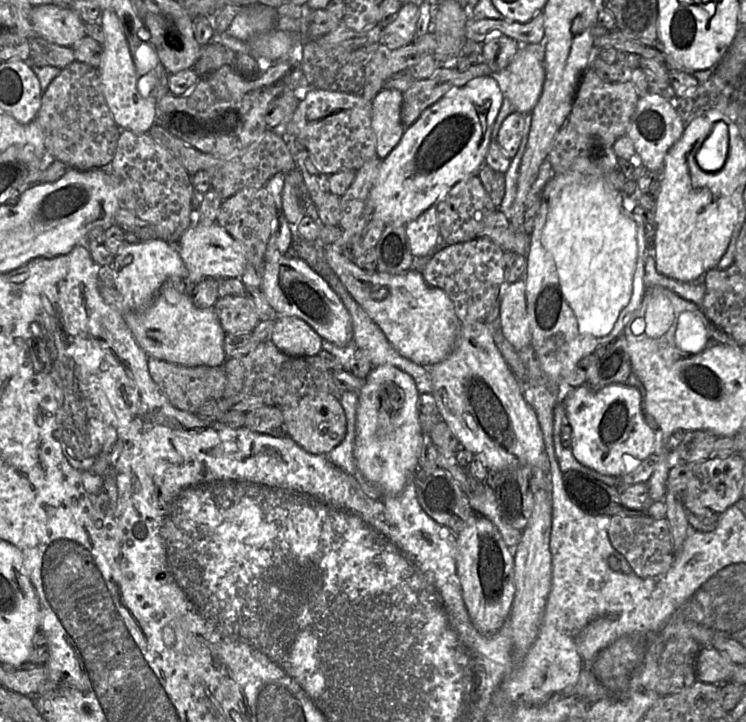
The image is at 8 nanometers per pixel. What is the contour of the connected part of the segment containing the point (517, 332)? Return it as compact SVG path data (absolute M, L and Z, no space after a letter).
M525 277L513 284L502 286L498 299L499 322L503 336L516 351L519 351L532 341Z

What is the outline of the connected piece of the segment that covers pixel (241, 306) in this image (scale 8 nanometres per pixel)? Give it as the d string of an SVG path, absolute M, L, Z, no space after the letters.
M224 295L213 309L226 335L251 333L261 321L245 296Z

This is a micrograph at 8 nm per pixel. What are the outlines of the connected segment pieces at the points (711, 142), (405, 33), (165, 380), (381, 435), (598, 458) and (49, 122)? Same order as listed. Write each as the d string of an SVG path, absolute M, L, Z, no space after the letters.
M718 121L696 154L698 165L708 172L716 172L723 166L728 153L728 126Z
M408 2L403 5L396 19L383 29L380 44L398 49L414 42L419 5Z
M149 357L148 370L151 378L169 402L174 407L189 413L196 413L208 401L221 399L227 385L224 365L187 367Z
M388 364L374 367L358 393L354 458L364 478L390 495L400 494L409 481L415 480L415 474L419 469L423 438L419 421L419 395L413 378L401 369Z
M623 384L603 388L581 385L569 390L559 404L564 406L572 429L572 453L582 465L603 475L621 477L654 453L655 431L645 421L637 388Z
M75 61L62 69L42 93L37 115L48 153L71 168L109 168L122 130L116 124L102 93L99 70Z

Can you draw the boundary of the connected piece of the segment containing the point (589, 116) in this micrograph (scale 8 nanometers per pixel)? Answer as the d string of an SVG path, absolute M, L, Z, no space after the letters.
M589 67L581 77L567 122L579 133L597 134L606 143L614 144L619 137L626 135L638 100L635 86L631 81L605 82L592 67Z

